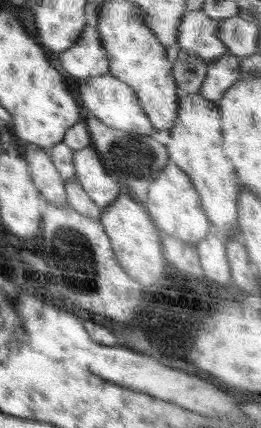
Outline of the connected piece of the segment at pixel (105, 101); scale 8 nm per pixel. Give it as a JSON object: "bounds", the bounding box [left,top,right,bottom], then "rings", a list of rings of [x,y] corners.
{"bounds":[79,73,155,136],"rings":[[[106,73],[79,81],[79,89],[82,105],[88,109],[89,115],[99,119],[107,126],[117,130],[124,130],[125,132],[134,132],[149,136],[155,133],[152,125],[150,125],[148,115],[144,113],[134,93],[134,89],[127,83],[116,79],[112,74]]]}

